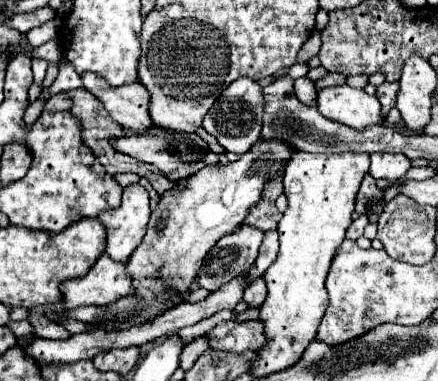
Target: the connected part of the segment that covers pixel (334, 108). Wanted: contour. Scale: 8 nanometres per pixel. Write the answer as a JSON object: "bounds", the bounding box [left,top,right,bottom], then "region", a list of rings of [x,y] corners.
{"bounds":[316,85,384,129],"region":[[[348,85],[320,89],[316,109],[324,117],[352,129],[364,129],[368,125],[384,123],[380,117],[378,99],[374,95],[366,95],[364,89],[354,89]]]}

